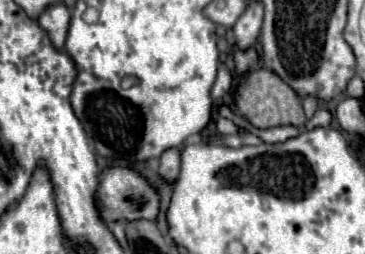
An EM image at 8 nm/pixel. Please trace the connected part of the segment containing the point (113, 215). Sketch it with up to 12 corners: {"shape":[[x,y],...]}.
{"shape":[[132,168],[100,170],[104,222],[156,222],[160,194]]}

